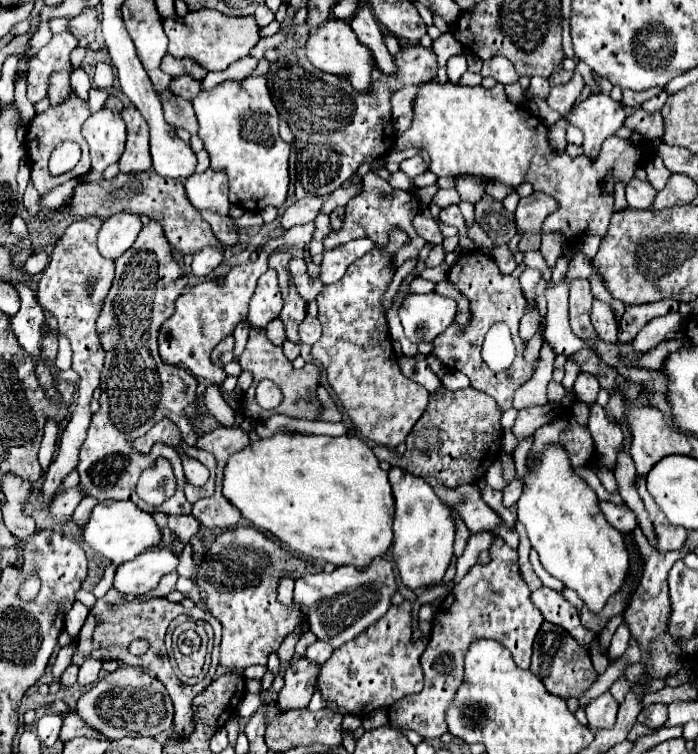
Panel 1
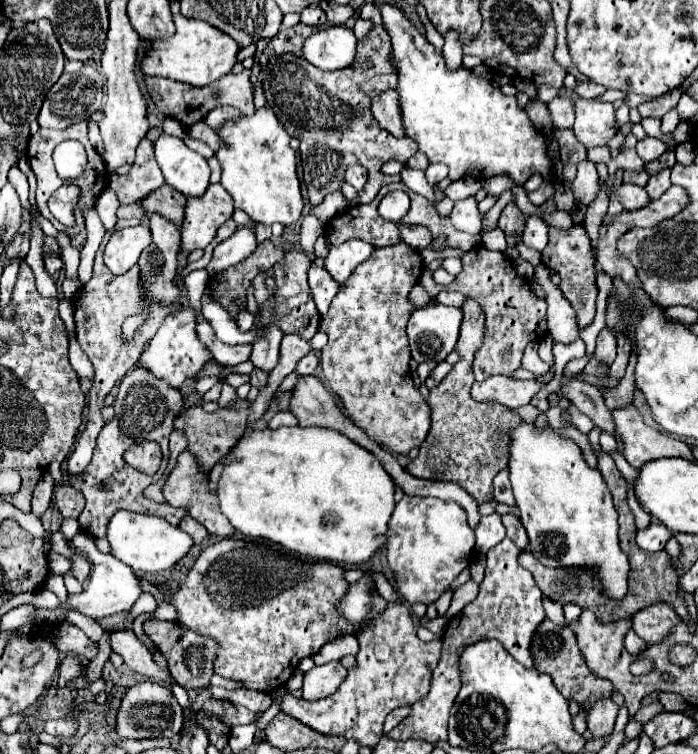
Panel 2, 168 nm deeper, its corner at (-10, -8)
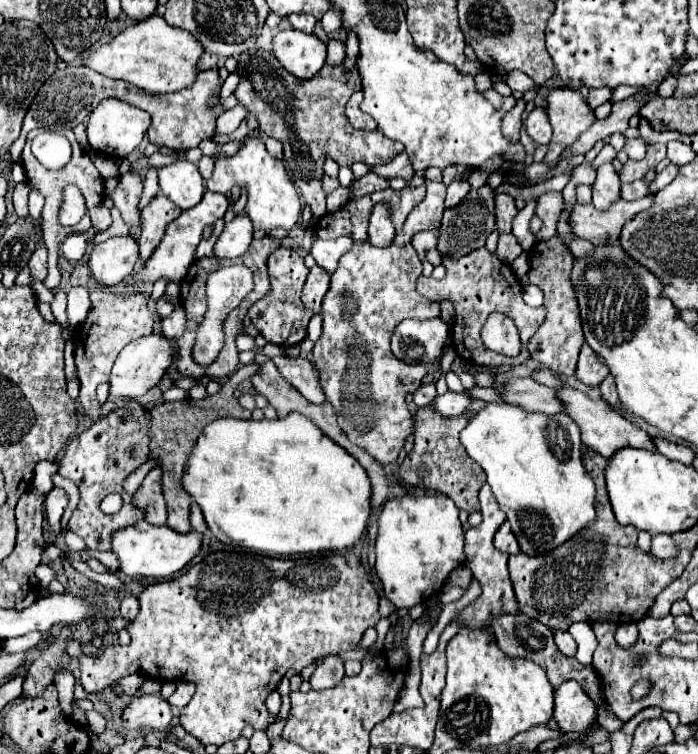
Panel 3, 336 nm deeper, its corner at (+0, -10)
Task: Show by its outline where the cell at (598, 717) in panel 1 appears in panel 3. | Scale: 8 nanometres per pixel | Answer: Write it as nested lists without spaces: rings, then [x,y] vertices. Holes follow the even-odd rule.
[[[566,680],[554,690],[554,716],[564,732],[586,732],[596,718],[596,704],[576,680]]]

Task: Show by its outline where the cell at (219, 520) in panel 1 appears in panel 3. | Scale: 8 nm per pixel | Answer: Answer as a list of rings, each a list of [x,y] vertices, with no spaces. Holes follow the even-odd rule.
[[[154,468],[148,472],[144,478],[142,486],[134,492],[132,504],[144,512],[144,520],[160,526],[166,524],[166,506],[164,506],[164,496],[160,488],[160,470]]]

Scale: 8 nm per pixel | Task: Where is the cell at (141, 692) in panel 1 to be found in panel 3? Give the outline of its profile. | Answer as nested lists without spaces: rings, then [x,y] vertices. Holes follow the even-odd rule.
[[[144,694],[132,700],[132,704],[124,710],[122,720],[124,728],[130,730],[162,732],[170,726],[172,710],[170,704],[160,694]]]

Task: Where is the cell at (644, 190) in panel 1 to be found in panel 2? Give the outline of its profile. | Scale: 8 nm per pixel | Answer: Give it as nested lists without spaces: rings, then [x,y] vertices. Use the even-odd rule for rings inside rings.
[[[622,184],[616,190],[616,196],[626,210],[640,210],[646,204],[650,204],[648,192],[642,186],[636,186],[636,184]]]

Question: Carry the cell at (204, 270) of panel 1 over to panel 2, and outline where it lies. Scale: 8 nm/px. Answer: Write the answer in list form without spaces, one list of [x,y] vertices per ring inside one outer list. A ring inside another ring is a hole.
[[[238,228],[230,238],[226,238],[224,242],[220,242],[214,248],[212,260],[206,266],[208,276],[216,276],[218,272],[224,272],[230,266],[236,266],[238,262],[246,260],[254,248],[258,246],[254,230],[252,228]]]

